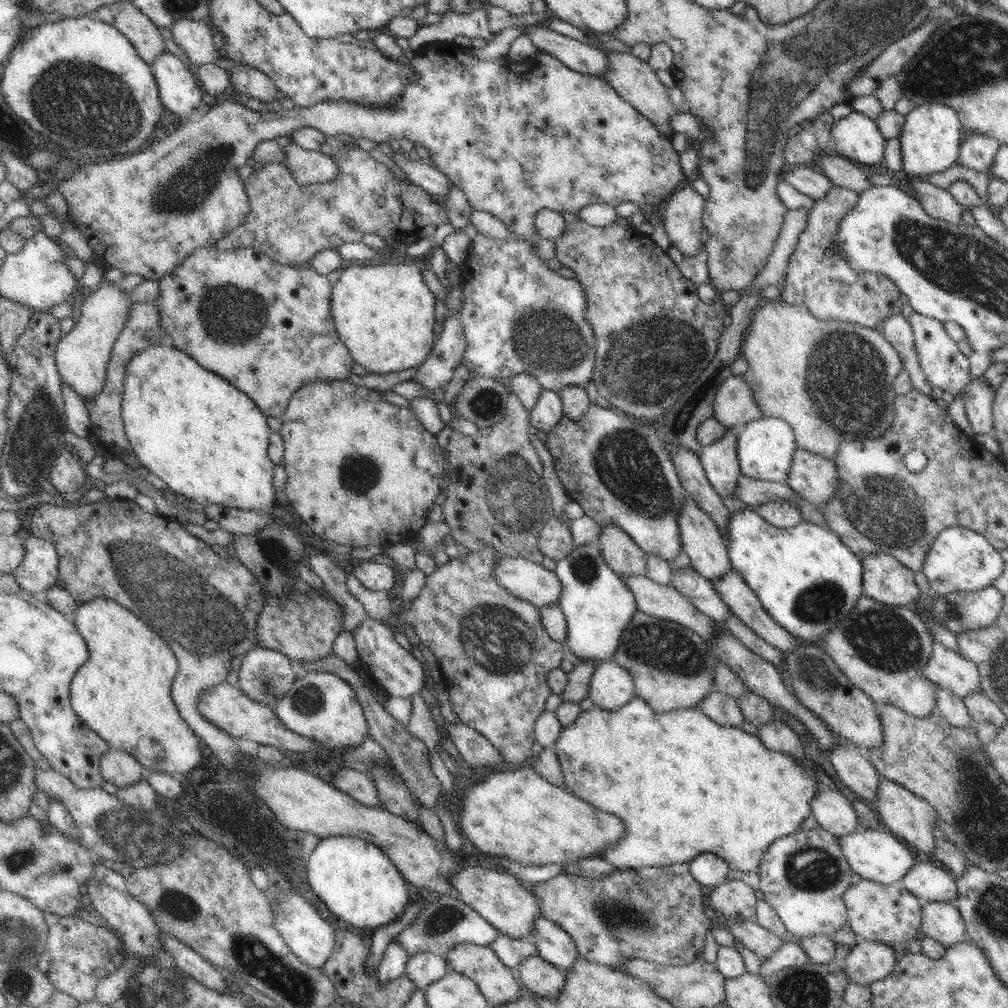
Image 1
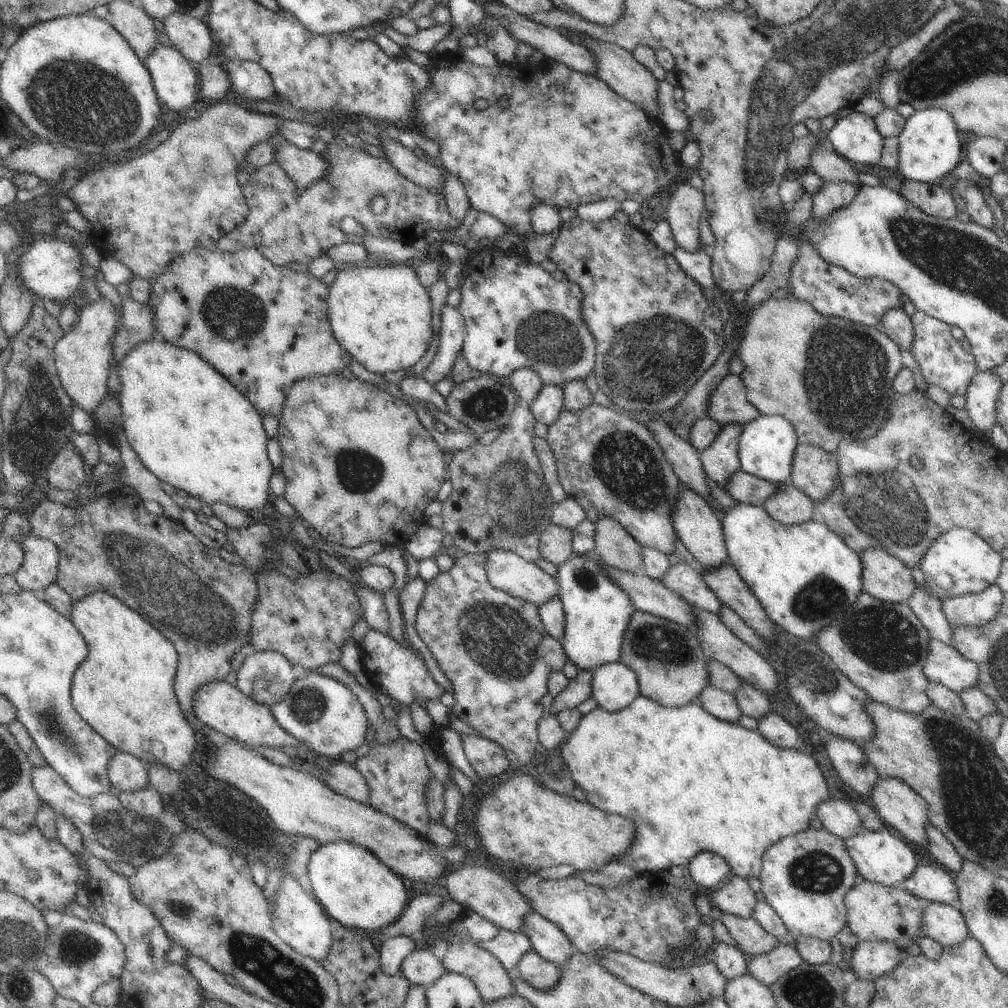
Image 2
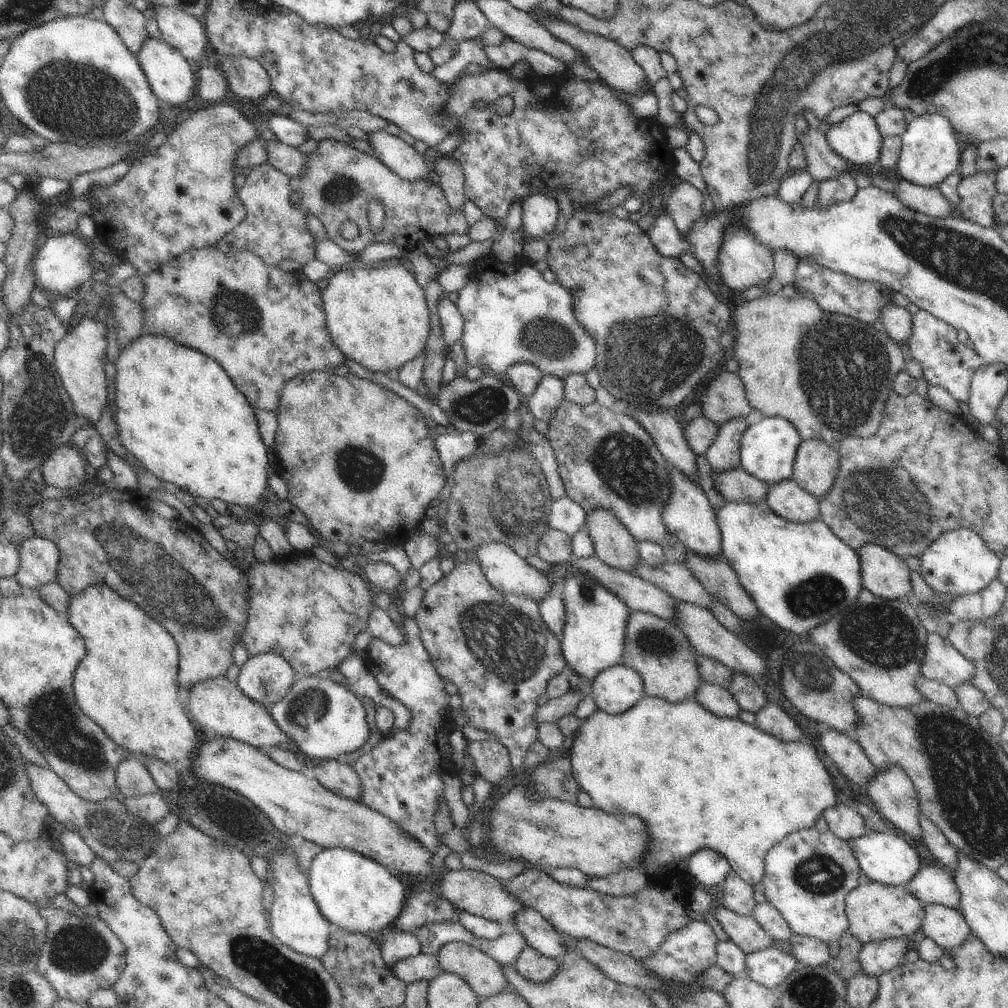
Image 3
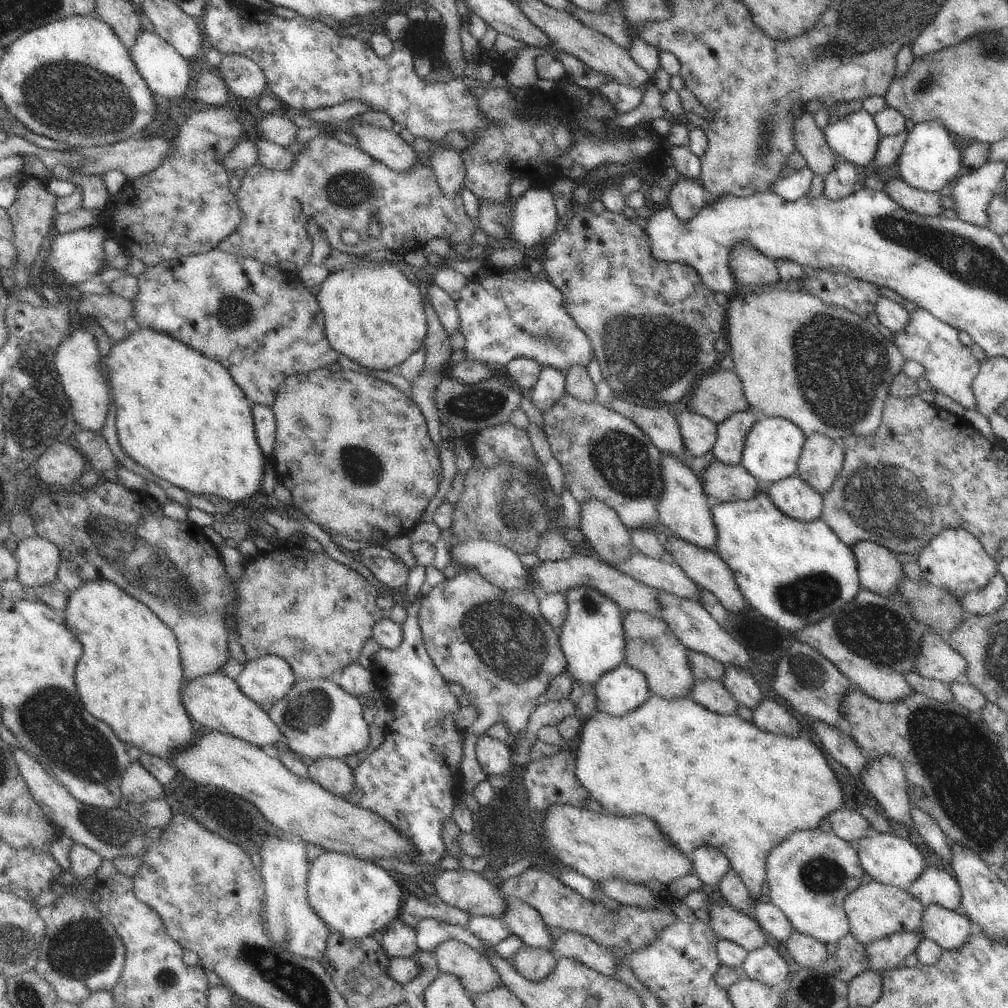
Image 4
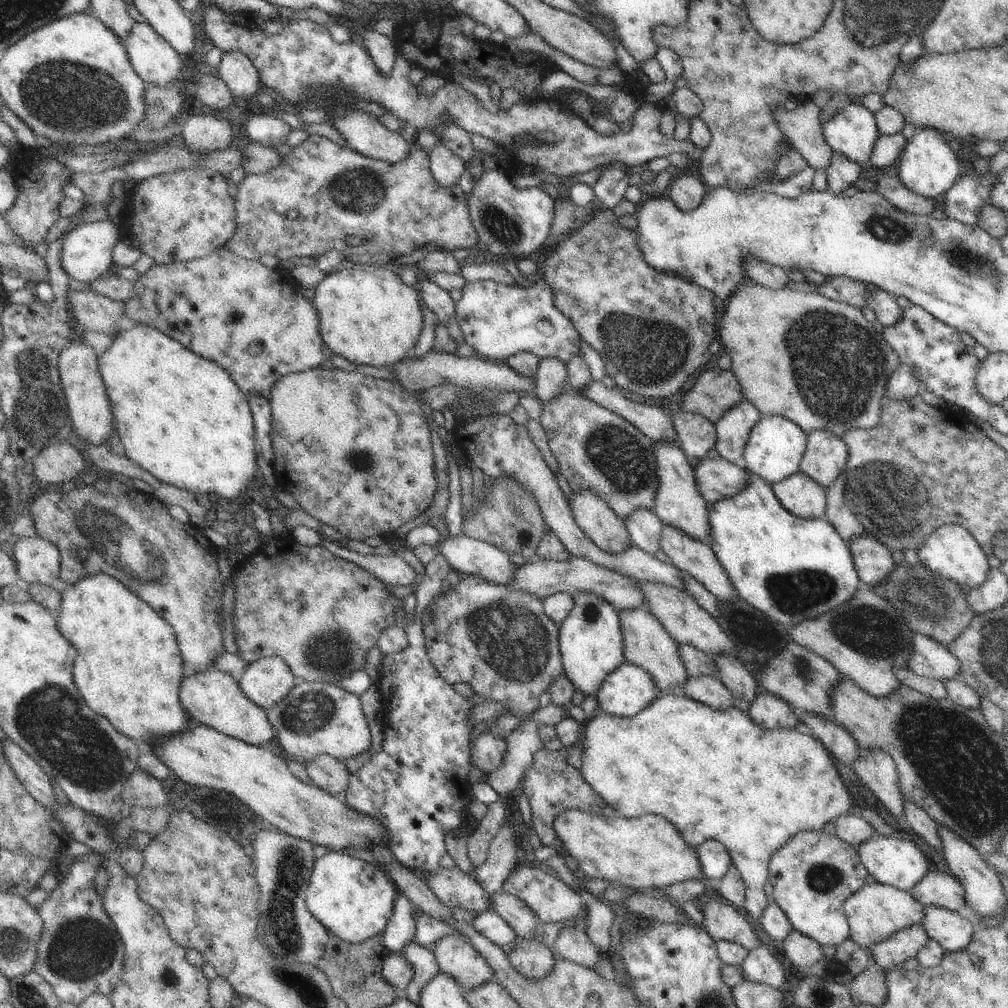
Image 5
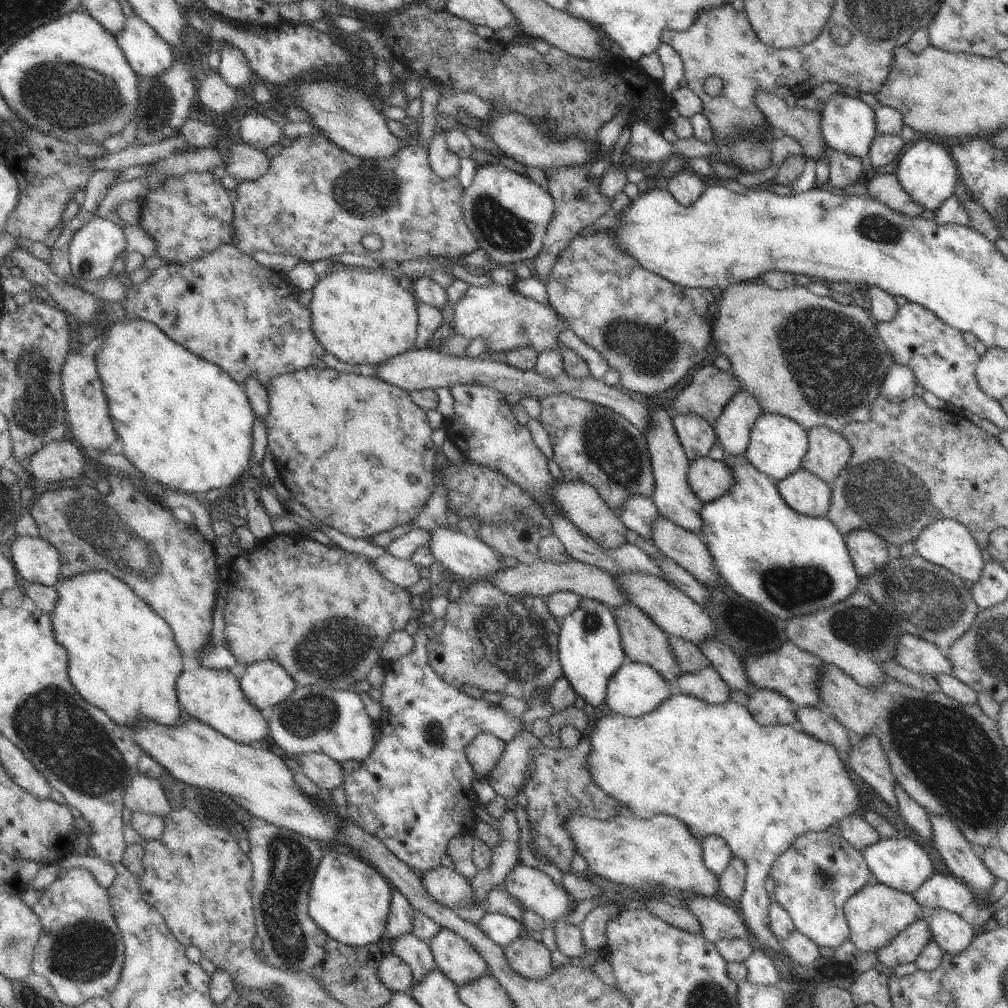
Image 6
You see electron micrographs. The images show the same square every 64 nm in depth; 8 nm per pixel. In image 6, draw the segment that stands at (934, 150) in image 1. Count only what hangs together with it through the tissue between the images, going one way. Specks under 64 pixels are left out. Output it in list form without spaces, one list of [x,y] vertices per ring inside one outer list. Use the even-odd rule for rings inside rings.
[[[918,137],[907,145],[900,155],[896,176],[904,192],[924,210],[930,211],[938,210],[950,196],[954,196],[956,185],[960,182],[958,168],[948,150],[939,144],[928,142],[926,137]]]

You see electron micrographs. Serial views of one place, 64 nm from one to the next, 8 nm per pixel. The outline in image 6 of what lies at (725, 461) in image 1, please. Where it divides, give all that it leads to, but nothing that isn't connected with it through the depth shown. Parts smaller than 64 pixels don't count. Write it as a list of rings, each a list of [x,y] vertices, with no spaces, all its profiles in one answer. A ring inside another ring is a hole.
[[[740,388],[736,396],[732,396],[713,426],[725,456],[744,454],[751,428],[762,413],[758,398],[752,396],[746,388]]]

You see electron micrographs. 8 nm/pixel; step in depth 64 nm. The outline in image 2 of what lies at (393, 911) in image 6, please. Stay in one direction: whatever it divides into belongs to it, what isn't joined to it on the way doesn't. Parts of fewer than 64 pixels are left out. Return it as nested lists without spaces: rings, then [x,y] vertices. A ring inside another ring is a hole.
[[[398,935],[381,944],[378,960],[381,972],[388,977],[401,974],[402,962],[416,950],[416,942],[406,935]]]

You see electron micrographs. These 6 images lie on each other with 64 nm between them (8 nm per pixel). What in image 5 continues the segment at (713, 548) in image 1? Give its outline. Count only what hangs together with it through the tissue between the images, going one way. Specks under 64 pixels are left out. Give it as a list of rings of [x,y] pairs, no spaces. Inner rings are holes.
[[[676,443],[655,445],[657,461],[658,491],[653,500],[653,510],[663,525],[669,525],[680,530],[692,539],[710,542],[711,529],[709,524],[710,504],[702,497],[697,488],[694,469],[687,462],[685,454]]]

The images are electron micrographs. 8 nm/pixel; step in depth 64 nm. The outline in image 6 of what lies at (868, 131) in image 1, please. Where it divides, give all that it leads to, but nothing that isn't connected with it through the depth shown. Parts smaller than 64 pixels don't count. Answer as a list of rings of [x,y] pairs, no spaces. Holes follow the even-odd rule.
[[[834,92],[822,102],[820,124],[824,141],[831,152],[840,151],[852,156],[864,157],[868,154],[870,144],[877,135],[875,110],[872,110],[860,97],[853,97],[846,92]]]

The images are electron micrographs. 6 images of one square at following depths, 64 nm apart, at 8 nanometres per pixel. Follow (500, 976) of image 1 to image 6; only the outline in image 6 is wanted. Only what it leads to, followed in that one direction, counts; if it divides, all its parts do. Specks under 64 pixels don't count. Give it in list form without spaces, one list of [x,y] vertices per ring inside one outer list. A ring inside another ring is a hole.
[[[442,928],[429,943],[437,968],[456,986],[464,986],[489,973],[487,962],[461,936]]]

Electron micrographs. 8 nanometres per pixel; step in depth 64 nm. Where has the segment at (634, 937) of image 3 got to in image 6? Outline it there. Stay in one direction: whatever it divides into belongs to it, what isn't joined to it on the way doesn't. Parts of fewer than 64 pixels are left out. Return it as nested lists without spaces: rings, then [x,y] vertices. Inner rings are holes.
[[[522,863],[516,865],[505,878],[506,891],[541,916],[547,924],[555,924],[558,916],[572,911],[573,896],[554,884],[554,880],[536,868]]]

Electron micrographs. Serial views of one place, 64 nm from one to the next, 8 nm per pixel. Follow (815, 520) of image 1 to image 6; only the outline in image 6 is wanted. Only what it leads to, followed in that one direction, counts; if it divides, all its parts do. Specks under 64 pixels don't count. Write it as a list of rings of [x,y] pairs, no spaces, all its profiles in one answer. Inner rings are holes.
[[[702,457],[689,462],[688,484],[694,496],[704,505],[726,494],[734,486],[734,476],[723,460]]]

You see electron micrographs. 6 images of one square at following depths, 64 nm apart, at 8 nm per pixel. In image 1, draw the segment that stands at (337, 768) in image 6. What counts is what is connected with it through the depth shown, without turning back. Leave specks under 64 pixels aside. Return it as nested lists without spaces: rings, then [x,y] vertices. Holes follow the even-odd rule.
[[[347,767],[342,768],[330,784],[338,791],[365,806],[371,808],[381,806],[375,782],[362,772]]]

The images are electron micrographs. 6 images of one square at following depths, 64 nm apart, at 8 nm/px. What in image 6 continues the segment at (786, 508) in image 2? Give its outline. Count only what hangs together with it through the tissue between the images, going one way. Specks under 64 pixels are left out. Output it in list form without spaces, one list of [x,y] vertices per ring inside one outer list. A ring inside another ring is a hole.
[[[800,467],[776,482],[780,496],[798,514],[825,517],[832,500],[832,485]]]

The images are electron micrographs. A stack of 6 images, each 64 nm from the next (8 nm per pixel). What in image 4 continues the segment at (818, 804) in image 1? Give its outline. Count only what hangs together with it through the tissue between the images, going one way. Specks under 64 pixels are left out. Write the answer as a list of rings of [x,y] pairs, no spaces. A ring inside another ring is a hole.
[[[844,806],[827,818],[831,823],[831,831],[841,840],[856,844],[867,836],[866,828],[869,827],[869,823],[854,810],[848,810]]]

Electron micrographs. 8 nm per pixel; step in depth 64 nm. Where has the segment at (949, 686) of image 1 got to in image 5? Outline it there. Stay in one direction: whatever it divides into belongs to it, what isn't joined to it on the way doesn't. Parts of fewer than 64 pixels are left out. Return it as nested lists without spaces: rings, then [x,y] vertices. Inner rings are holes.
[[[916,633],[912,638],[912,650],[908,654],[906,666],[916,674],[944,680],[945,683],[950,678],[958,678],[960,660],[932,636]]]

